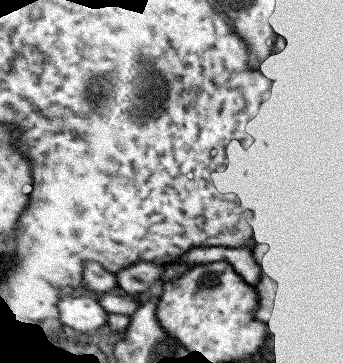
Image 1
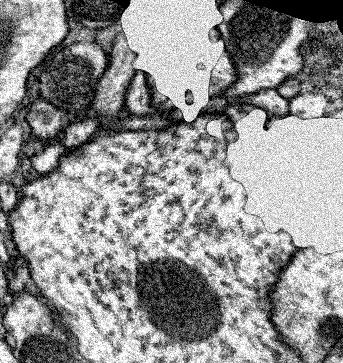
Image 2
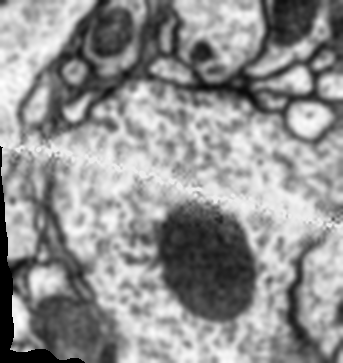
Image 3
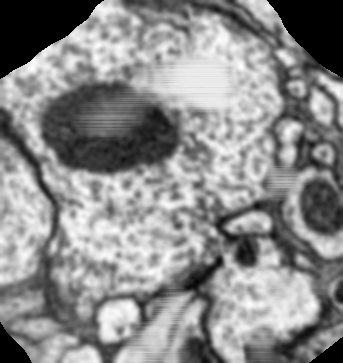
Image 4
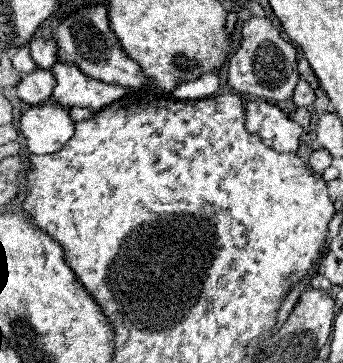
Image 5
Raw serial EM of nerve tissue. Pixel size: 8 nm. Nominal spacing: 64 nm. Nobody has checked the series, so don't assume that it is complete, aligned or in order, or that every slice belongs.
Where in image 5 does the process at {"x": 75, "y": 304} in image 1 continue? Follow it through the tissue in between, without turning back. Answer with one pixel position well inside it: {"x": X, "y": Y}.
{"x": 35, "y": 89}

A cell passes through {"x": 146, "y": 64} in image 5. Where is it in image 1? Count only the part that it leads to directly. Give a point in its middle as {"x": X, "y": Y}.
{"x": 207, "y": 307}

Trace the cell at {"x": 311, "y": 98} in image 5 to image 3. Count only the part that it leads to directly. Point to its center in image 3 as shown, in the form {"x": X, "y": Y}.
{"x": 74, "y": 72}

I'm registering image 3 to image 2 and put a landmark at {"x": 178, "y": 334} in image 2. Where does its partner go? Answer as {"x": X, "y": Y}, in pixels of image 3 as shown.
{"x": 193, "y": 302}

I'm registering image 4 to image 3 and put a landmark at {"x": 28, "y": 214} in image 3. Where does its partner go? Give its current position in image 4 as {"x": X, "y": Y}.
{"x": 267, "y": 24}

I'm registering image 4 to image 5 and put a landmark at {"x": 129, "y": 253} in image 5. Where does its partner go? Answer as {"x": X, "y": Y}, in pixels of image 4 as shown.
{"x": 96, "y": 163}

